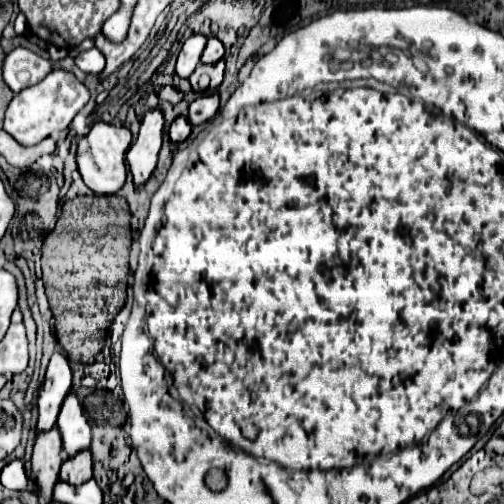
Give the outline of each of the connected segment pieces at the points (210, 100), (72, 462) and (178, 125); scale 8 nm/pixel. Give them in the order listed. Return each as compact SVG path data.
M218 94L198 96L198 98L192 100L190 106L188 106L188 120L190 120L190 124L192 124L192 126L198 126L198 124L208 122L208 120L218 112L218 106L220 106Z
M78 452L78 456L64 460L62 468L60 468L60 480L68 482L72 486L84 484L92 478L92 454L86 452Z
M178 116L178 118L170 124L170 128L168 128L168 138L170 138L170 142L178 144L178 142L182 142L182 140L188 138L190 130L192 130L192 126L188 124L188 120L186 120L184 116Z

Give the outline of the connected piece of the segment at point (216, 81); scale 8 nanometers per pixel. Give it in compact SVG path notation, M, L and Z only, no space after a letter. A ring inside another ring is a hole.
M220 60L218 64L210 64L210 66L200 64L190 76L192 90L204 92L208 88L218 88L222 84L222 76L224 76L224 60Z

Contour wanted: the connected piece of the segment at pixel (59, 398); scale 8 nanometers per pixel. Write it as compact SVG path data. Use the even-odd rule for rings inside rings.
M56 350L50 358L50 364L46 368L44 384L38 390L38 422L36 422L36 434L48 432L58 418L58 412L62 408L64 398L68 396L72 386L72 368L62 350Z

